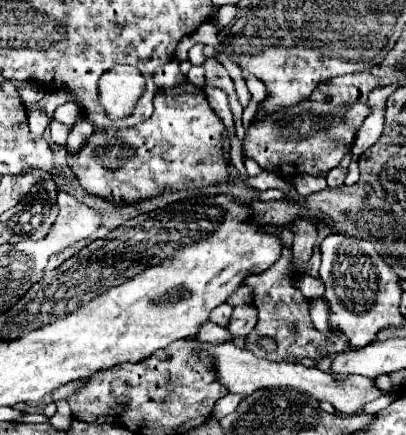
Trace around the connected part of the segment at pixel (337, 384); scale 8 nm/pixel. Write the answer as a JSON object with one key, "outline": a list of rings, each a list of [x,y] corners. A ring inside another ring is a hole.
{"outline":[[[201,343],[203,345],[203,353],[209,353],[215,357],[215,373],[217,379],[227,387],[227,391],[231,393],[241,393],[241,395],[251,395],[257,389],[267,389],[267,387],[291,387],[291,389],[299,389],[305,391],[307,395],[315,397],[317,401],[329,401],[333,403],[333,407],[337,411],[341,411],[343,415],[353,415],[357,411],[363,411],[363,405],[381,397],[383,393],[375,387],[375,383],[367,377],[359,377],[359,375],[347,375],[345,379],[333,379],[333,375],[327,375],[323,371],[319,371],[317,367],[303,367],[303,365],[295,365],[295,363],[277,363],[277,361],[269,361],[269,359],[259,359],[255,357],[251,351],[247,349],[239,349],[233,343],[223,343],[223,345],[209,345],[209,343]]]}

